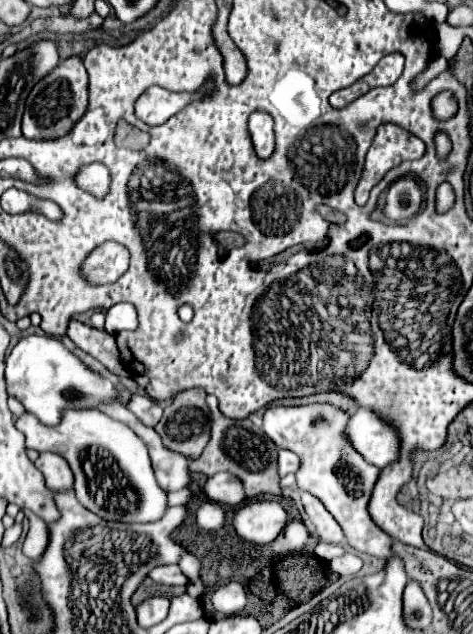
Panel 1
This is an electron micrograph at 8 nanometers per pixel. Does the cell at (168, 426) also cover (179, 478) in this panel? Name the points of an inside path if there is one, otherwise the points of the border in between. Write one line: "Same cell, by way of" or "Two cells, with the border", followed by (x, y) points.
Two cells, with the border (154, 428), (157, 431), (157, 434), (159, 434), (162, 443), (165, 444), (167, 448), (170, 448), (172, 451), (181, 453), (182, 455), (194, 459)

